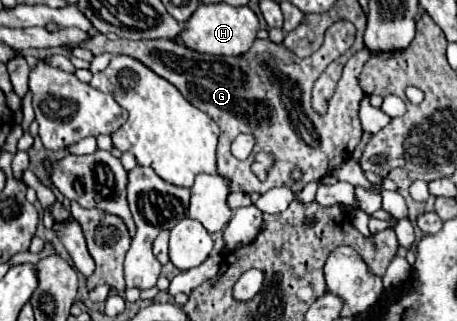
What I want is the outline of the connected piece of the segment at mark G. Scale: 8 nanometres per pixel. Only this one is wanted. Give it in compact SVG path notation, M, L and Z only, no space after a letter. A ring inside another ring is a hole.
M347 20L335 22L327 34L323 46L309 58L297 58L283 44L273 44L271 40L255 40L251 50L239 58L223 58L211 54L193 52L173 40L115 40L109 42L103 34L95 34L91 40L83 42L81 48L91 50L95 56L101 52L127 54L141 60L155 74L169 80L195 108L209 114L221 128L219 146L217 146L217 170L223 178L229 178L229 188L233 192L259 192L273 186L287 184L295 192L301 190L307 182L319 180L325 174L331 174L341 162L349 160L355 146L361 140L361 124L357 118L359 100L365 96L361 92L359 76L361 68L369 60L371 52L363 48L355 52L343 68L343 76L331 98L331 106L325 114L319 114L311 106L311 88L319 74L337 60L343 52L351 48L355 40L355 26ZM237 132L253 132L257 136L255 152L239 162L229 154L229 144ZM257 152L269 152L275 160L275 166L269 168L267 180L259 182L253 174L251 164ZM301 168L301 178L293 180L291 170Z

